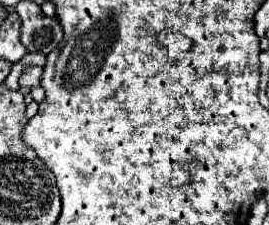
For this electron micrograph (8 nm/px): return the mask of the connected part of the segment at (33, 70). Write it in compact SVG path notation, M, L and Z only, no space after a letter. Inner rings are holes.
M26 67L20 77L20 87L28 87L28 89L38 87L40 79L42 79L42 67Z

